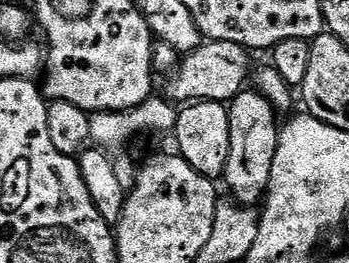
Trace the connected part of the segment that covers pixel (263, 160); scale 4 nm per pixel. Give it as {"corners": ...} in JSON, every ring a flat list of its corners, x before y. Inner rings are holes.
{"corners":[[243,90,229,101,232,146,228,146,228,166,224,173,226,188,237,203,258,206,263,203,268,182,272,178,272,158,280,131,279,113,273,104,257,90]]}

